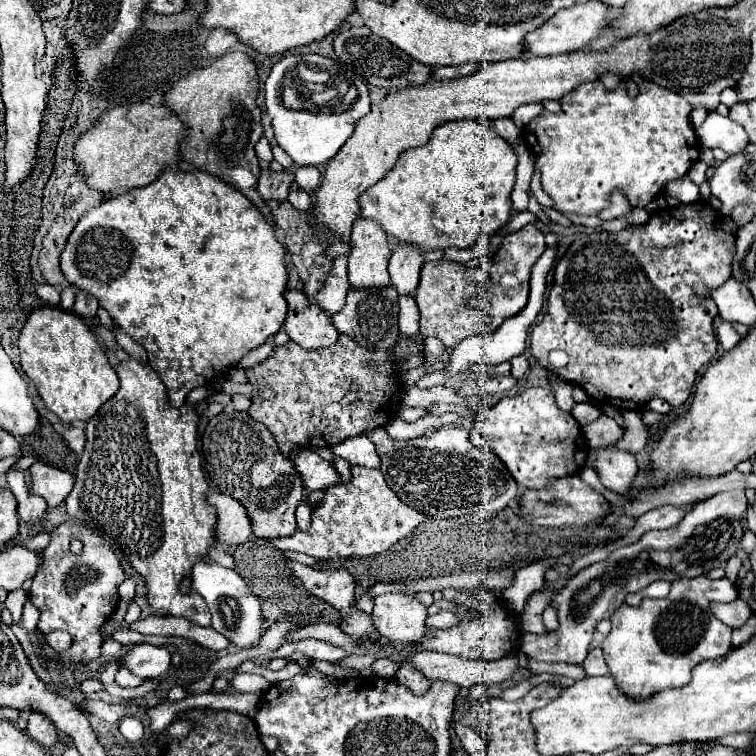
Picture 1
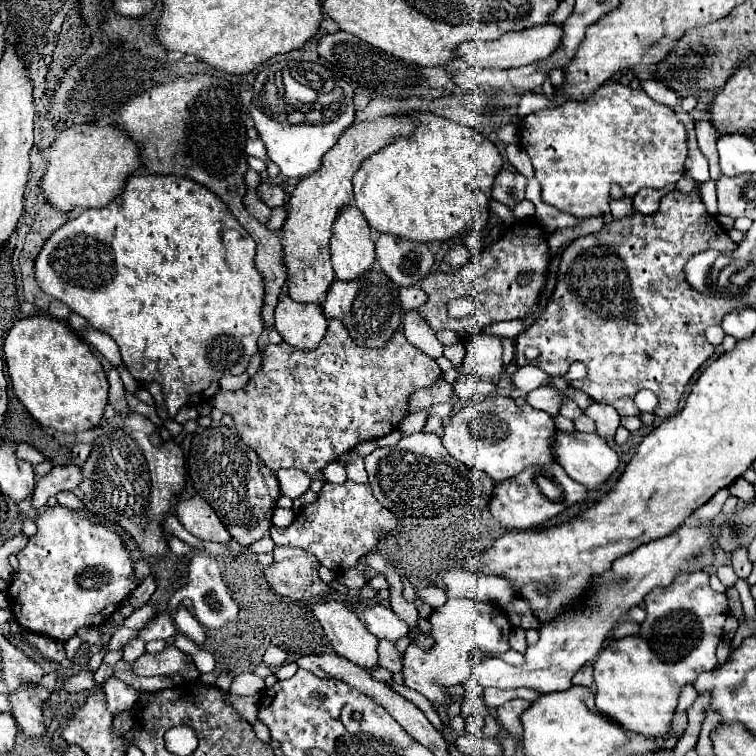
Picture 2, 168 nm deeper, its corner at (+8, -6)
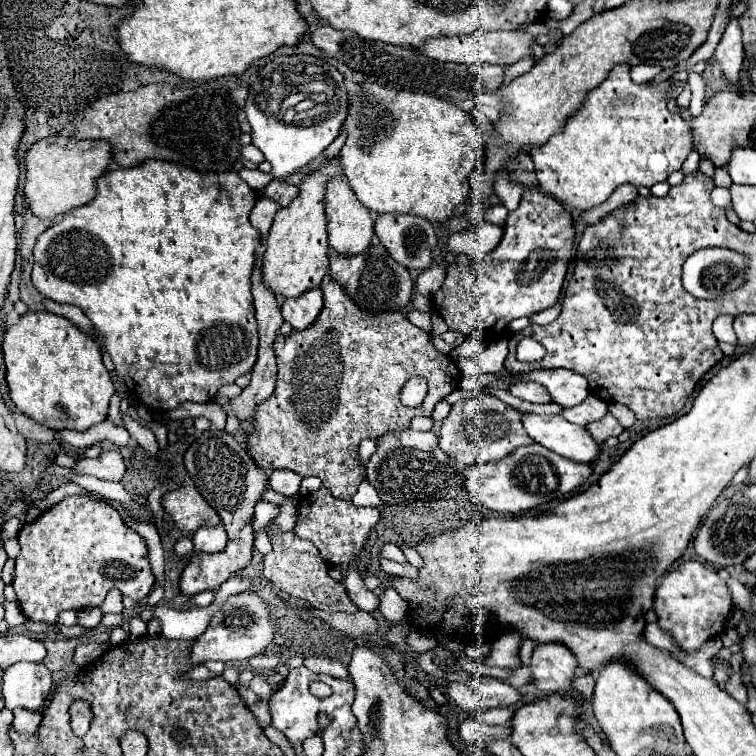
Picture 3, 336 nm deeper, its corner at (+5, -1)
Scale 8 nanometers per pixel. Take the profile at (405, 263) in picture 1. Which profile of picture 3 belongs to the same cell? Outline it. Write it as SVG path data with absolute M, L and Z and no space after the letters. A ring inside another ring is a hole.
M380 215L376 219L374 231L380 243L390 253L390 257L408 271L424 271L432 265L432 251L438 245L438 237L434 233L432 223L428 223L426 219L412 215Z

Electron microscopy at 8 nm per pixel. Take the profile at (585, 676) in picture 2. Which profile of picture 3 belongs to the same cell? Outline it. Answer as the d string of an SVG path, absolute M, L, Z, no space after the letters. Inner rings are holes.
M586 673L586 675L580 675L580 677L574 679L574 689L580 695L584 695L586 699L590 699L592 697L592 691L594 691L594 683L596 683L596 679L590 673Z

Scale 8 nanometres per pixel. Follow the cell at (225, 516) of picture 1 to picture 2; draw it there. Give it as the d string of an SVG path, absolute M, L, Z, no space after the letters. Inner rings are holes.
M201 496L179 500L175 504L175 516L179 518L185 530L189 530L201 540L231 542L227 528L223 528L223 524L215 516L215 510L211 510L211 506Z

